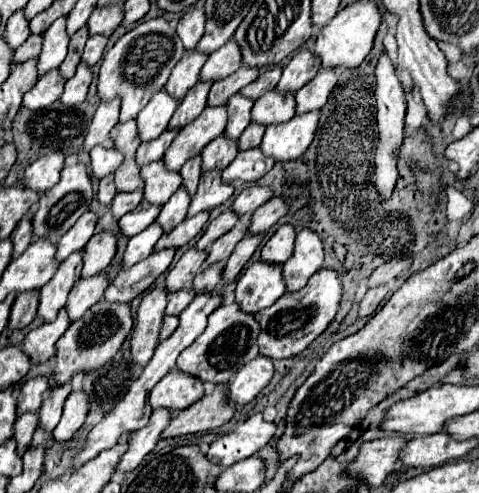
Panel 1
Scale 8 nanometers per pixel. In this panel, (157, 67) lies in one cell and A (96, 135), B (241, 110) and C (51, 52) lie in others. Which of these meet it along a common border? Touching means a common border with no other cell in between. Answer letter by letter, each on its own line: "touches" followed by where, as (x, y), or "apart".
A: touches (120, 104)
B: apart
C: apart

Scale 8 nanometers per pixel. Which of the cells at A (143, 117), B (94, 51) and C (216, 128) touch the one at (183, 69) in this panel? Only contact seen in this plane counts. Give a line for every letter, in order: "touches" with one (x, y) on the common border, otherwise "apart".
A: touches (171, 94)
B: apart
C: apart

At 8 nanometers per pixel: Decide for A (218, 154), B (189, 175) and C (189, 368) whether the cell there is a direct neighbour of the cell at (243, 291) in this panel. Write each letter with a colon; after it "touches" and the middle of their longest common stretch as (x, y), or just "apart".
A: apart
B: apart
C: touches (242, 311)

